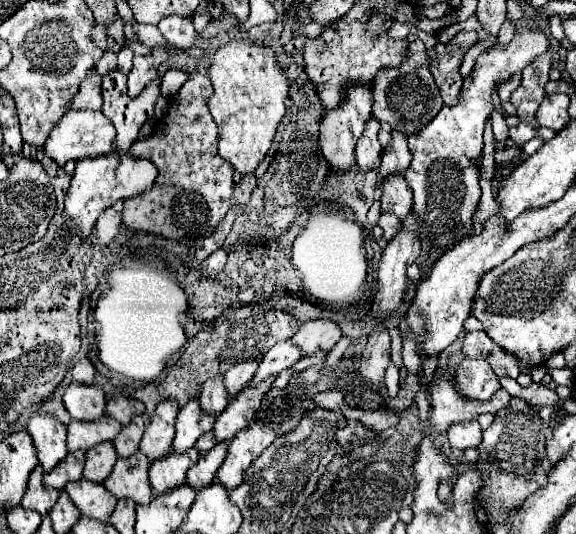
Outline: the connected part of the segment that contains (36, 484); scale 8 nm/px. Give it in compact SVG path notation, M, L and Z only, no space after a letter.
M37 465L29 477L29 485L27 485L27 493L23 497L21 507L25 509L33 509L39 511L41 515L47 515L51 511L51 507L55 505L55 501L59 499L59 491L57 489L47 489L43 485L43 467Z

